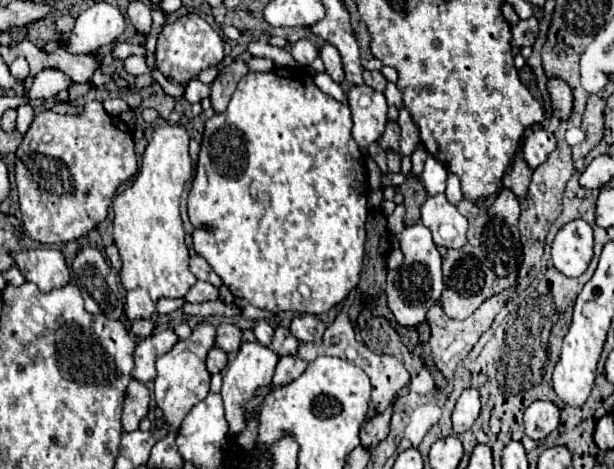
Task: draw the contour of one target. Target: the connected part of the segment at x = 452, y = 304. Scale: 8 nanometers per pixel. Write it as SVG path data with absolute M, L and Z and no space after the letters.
M502 189L498 199L488 209L480 209L476 203L462 199L458 203L458 211L470 221L468 243L458 251L450 249L442 261L444 293L440 301L448 317L466 319L482 301L502 293L518 281L522 265L522 243L518 233L520 205L510 189Z

